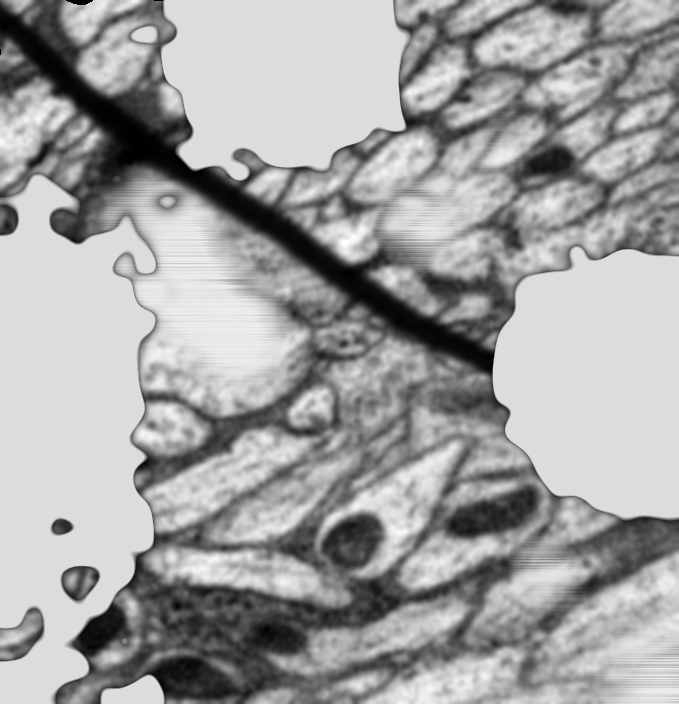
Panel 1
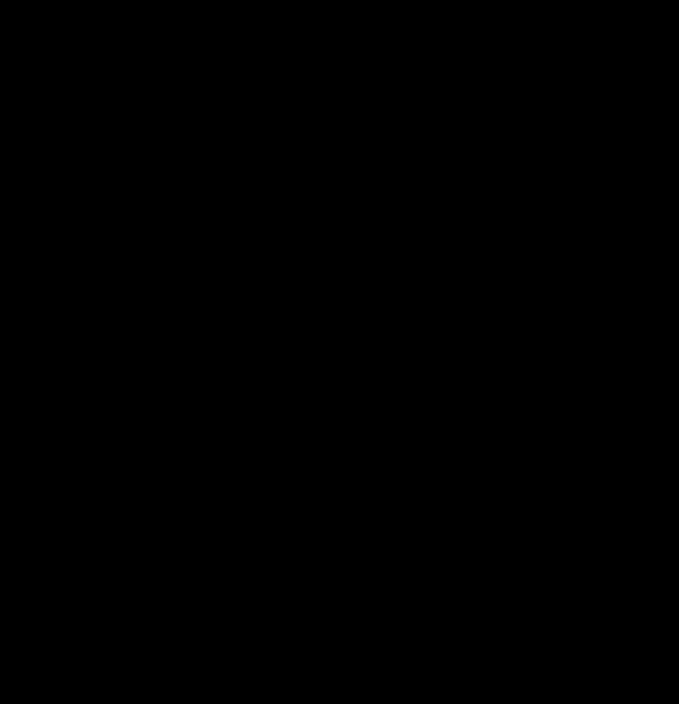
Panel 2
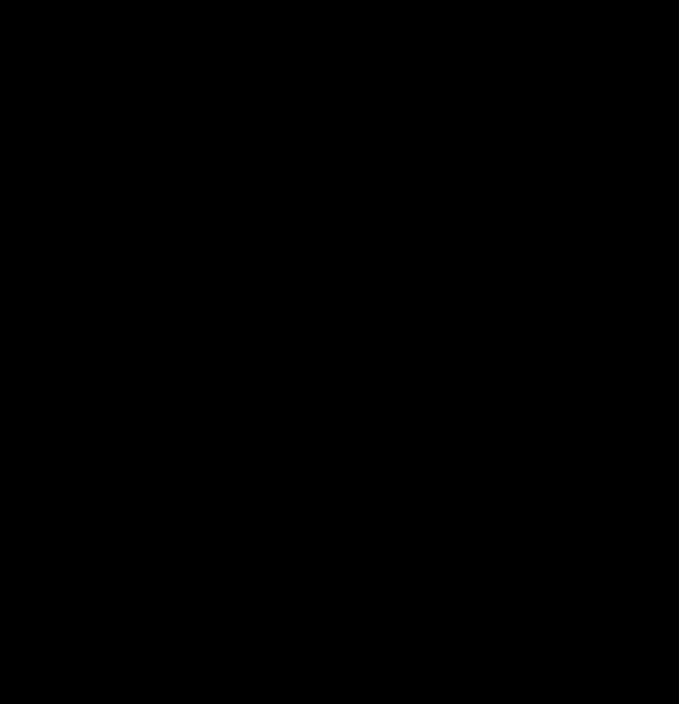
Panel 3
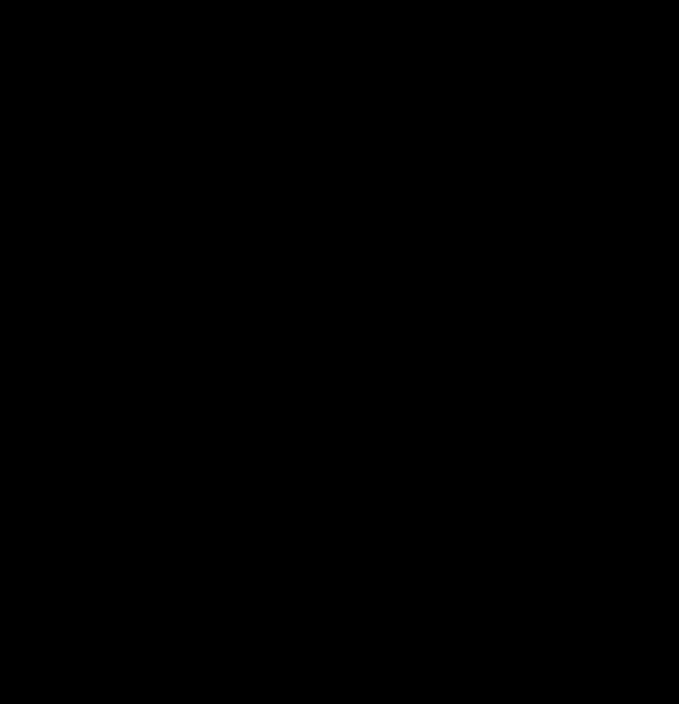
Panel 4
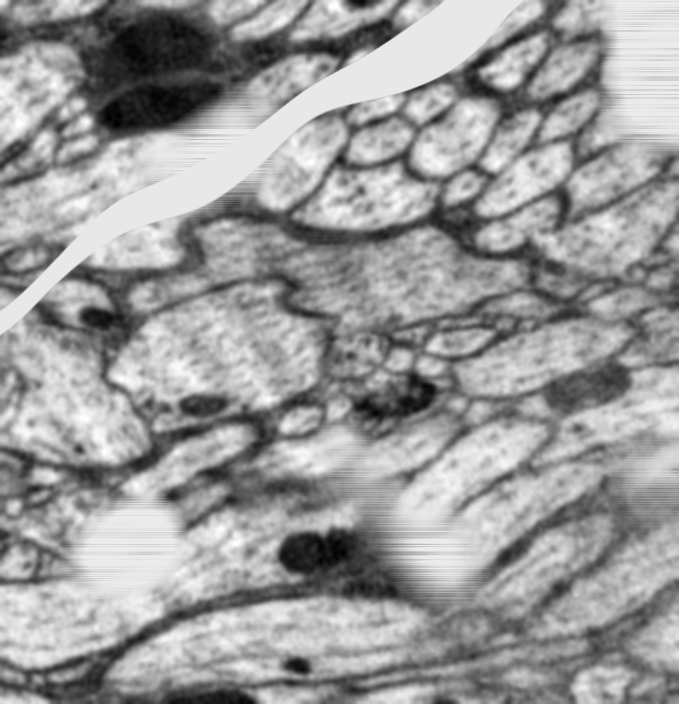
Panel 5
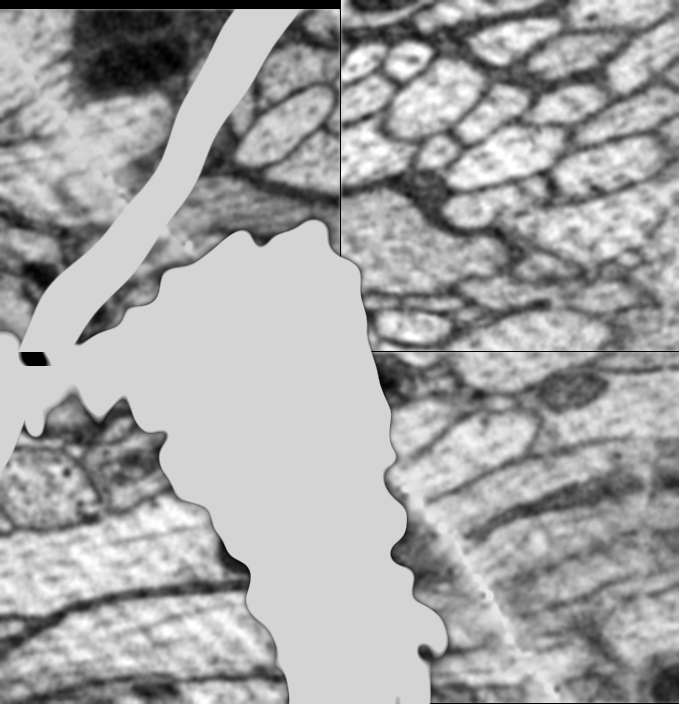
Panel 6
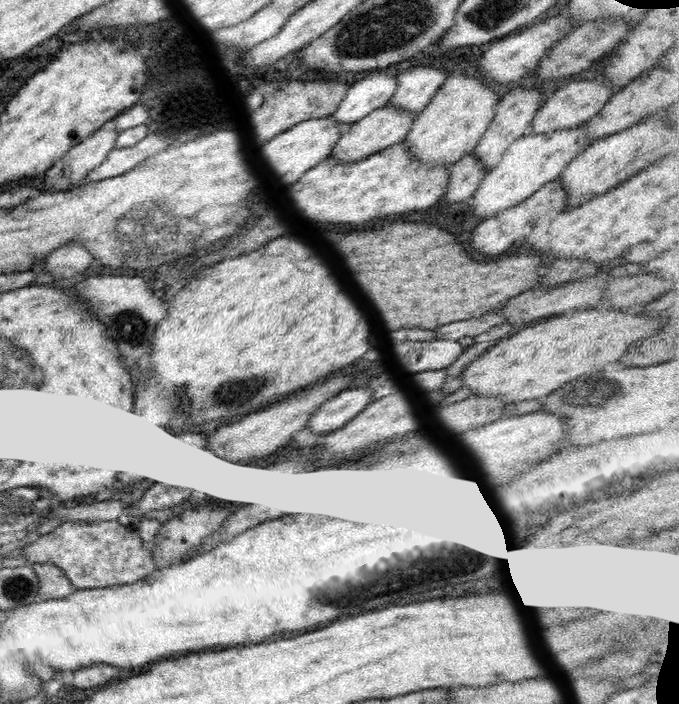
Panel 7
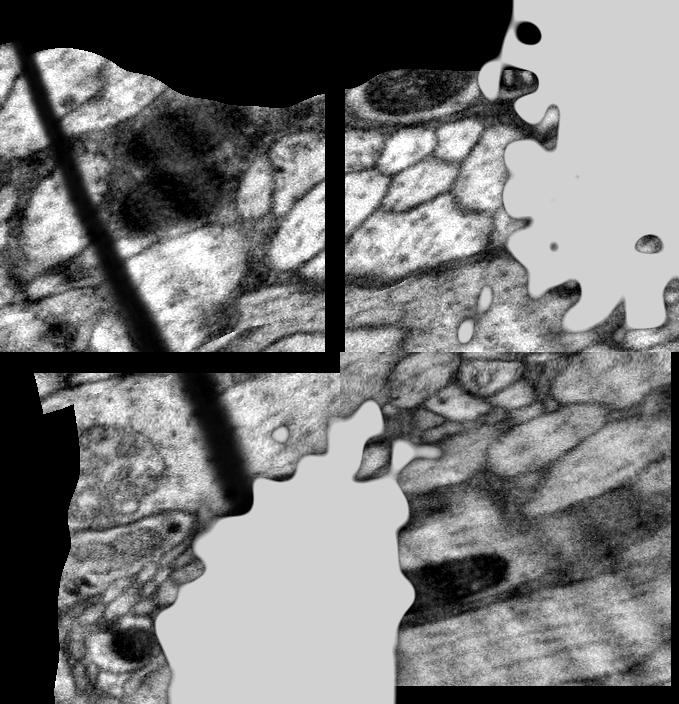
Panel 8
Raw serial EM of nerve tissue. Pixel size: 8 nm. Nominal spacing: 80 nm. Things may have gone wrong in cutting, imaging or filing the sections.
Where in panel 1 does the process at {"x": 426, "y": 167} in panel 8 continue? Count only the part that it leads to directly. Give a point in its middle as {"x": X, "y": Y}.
{"x": 327, "y": 177}

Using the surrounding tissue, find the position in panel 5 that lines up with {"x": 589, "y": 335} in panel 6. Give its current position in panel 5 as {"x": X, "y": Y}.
{"x": 624, "y": 333}

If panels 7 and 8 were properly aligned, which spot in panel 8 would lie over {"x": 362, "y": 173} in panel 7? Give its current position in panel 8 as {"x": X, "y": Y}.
{"x": 399, "y": 233}

